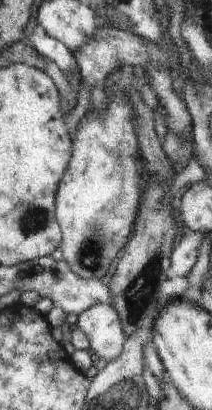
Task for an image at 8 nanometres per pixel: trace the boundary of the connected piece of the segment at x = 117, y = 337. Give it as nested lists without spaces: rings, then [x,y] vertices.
[[[94,304],[78,316],[77,327],[86,334],[90,348],[111,361],[122,354],[126,334],[120,316],[110,304]]]

